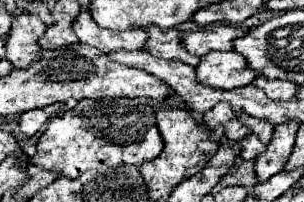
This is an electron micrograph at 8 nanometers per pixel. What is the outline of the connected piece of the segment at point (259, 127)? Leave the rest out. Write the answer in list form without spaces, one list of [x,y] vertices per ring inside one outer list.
[[[243,110],[241,112],[237,112],[237,116],[239,116],[239,120],[241,122],[245,122],[249,128],[251,128],[251,132],[253,134],[257,134],[257,138],[261,140],[261,142],[269,142],[271,140],[271,132],[273,132],[273,126],[267,122],[267,120],[259,120],[259,118],[251,118],[249,114],[245,114]]]

